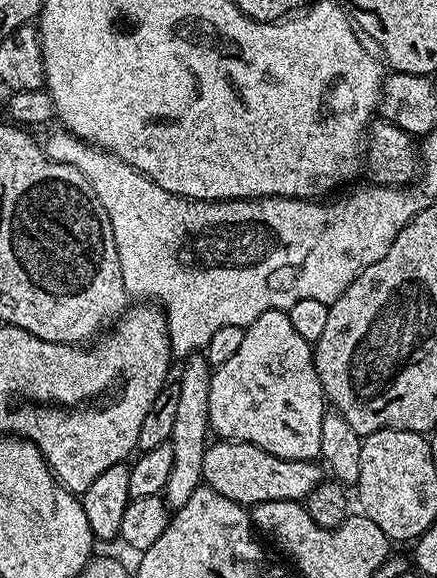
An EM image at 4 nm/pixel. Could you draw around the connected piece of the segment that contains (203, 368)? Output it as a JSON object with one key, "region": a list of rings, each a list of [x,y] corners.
{"region":[[[198,352],[184,359],[181,370],[181,379],[176,379],[175,385],[179,388],[179,405],[175,411],[175,428],[171,445],[173,448],[173,463],[171,476],[167,480],[163,497],[170,507],[176,508],[187,504],[191,492],[196,486],[202,485],[203,456],[207,439],[210,437],[209,413],[207,412],[207,396],[209,395],[209,375],[211,367],[204,353]]]}

